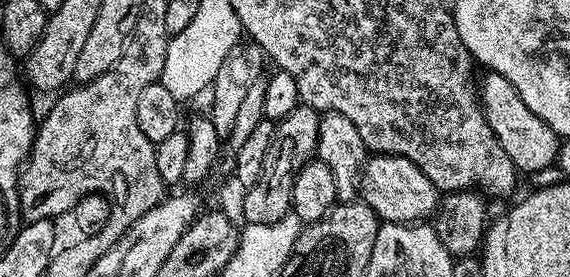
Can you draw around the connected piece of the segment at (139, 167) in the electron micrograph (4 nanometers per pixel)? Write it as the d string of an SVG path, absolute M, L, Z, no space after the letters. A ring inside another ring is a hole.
M112 65L107 72L109 76L99 74L99 78L62 91L56 97L58 100L53 109L46 114L45 121L40 121L37 135L33 138L33 149L19 172L17 193L22 221L53 220L64 212L65 215L72 213L82 198L93 193L100 193L107 200L121 200L121 196L125 196L121 188L167 188L163 182L149 184L149 180L157 180L160 174L156 147L143 135L143 130L139 130L139 122L135 119L135 105L139 103L143 88L117 88L117 68Z

